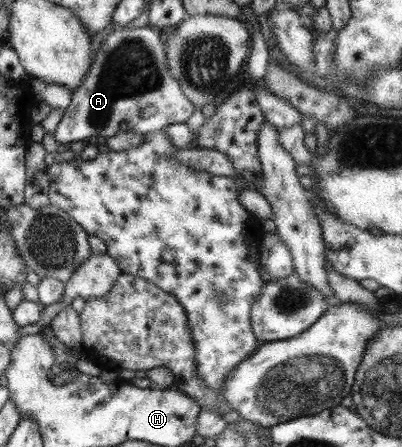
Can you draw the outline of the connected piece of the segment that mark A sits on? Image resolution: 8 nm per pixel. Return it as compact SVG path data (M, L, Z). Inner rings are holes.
M149 25L140 28L126 27L124 30L116 29L111 34L107 34L99 44L87 74L83 76L83 80L74 91L69 107L63 111L61 120L53 133L54 140L58 144L65 145L70 142L78 147L80 141L93 139L96 136L109 138L117 133L131 132L143 135L155 132L164 129L168 124L185 122L195 109L181 93L175 78L171 78L167 70L163 37L160 31Z

